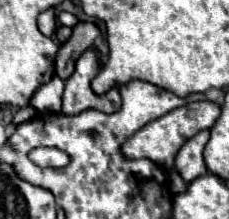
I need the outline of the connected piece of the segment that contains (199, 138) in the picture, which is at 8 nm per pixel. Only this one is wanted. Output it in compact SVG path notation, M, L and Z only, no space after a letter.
M202 130L196 136L188 138L186 144L178 150L176 160L174 160L174 170L184 178L184 182L194 180L194 176L202 176L202 172L208 172L202 158L202 150L208 138L210 138L210 132Z

